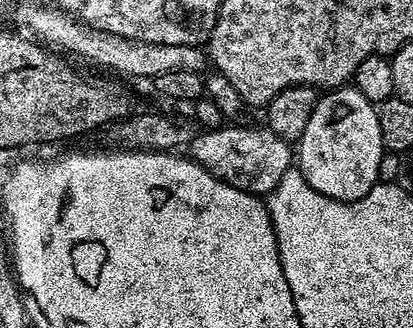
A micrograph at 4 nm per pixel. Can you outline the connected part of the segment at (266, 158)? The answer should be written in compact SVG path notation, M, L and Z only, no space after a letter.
M224 124L221 130L208 130L205 134L197 133L190 143L190 157L192 161L204 166L207 170L220 179L228 182L232 186L237 186L239 190L246 190L250 194L257 196L265 195L271 191L277 182L286 176L288 170L294 166L294 150L285 138L280 138L274 131L268 129L267 125L244 126L245 124Z

